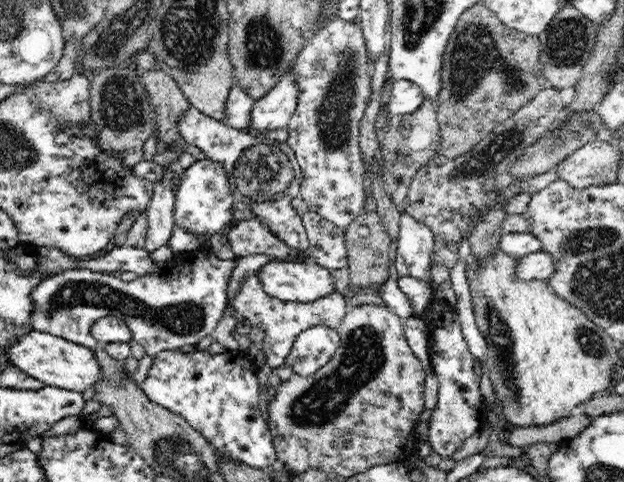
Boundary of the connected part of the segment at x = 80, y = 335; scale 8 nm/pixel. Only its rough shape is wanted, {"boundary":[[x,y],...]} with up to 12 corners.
{"boundary":[[235,259],[127,282],[71,269],[32,289],[31,328],[93,349],[120,318],[146,355],[200,343]]}

